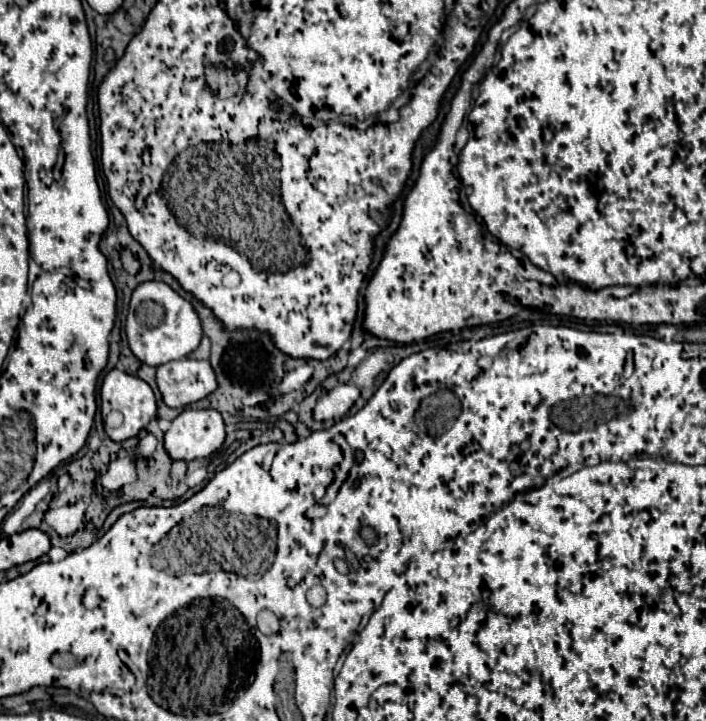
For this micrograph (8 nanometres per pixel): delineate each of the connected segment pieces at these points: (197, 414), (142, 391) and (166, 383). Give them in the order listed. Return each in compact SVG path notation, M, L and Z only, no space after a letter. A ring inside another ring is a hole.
M183 410L165 432L165 448L175 460L205 458L225 440L225 424L217 410Z
M115 368L115 370L111 370L111 372L105 376L103 386L101 386L101 414L103 414L103 418L107 418L107 414L109 414L111 410L119 410L119 412L125 416L125 420L123 420L123 424L121 424L119 428L115 428L115 430L107 428L107 434L109 434L109 438L111 438L113 442L123 442L123 440L127 440L127 438L137 436L137 434L155 418L155 414L157 414L155 394L153 394L151 386L149 386L147 382L143 382L141 378L131 376L131 374L127 374L127 372Z
M181 358L157 368L157 386L163 402L179 408L211 394L215 390L215 374L211 374L209 362Z

